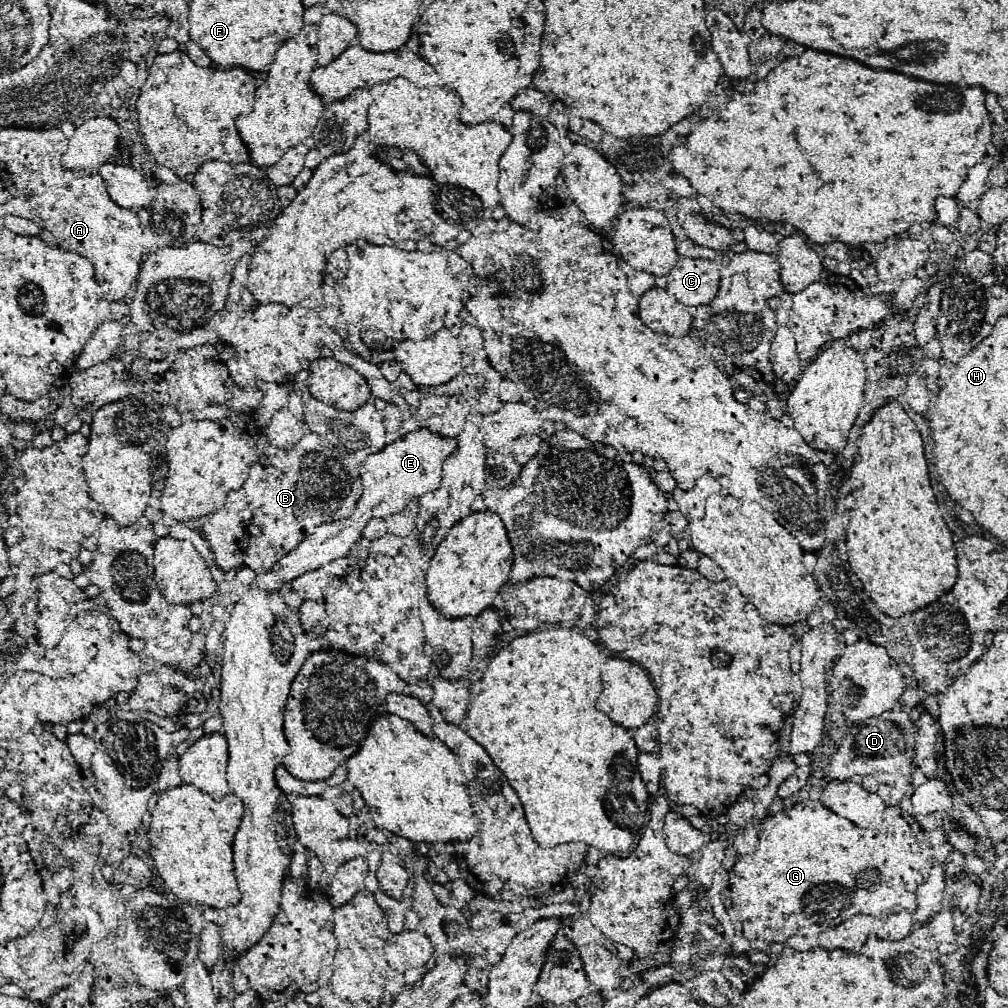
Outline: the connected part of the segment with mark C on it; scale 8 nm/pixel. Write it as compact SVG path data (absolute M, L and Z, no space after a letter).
M678 259L668 273L668 297L686 307L708 305L720 287L720 275L712 261Z

